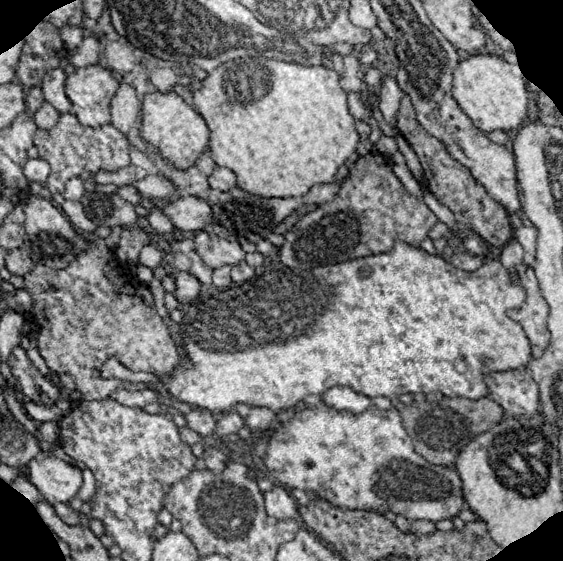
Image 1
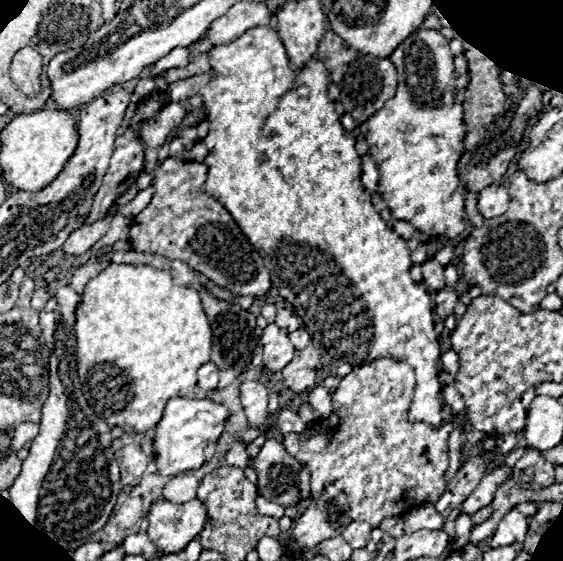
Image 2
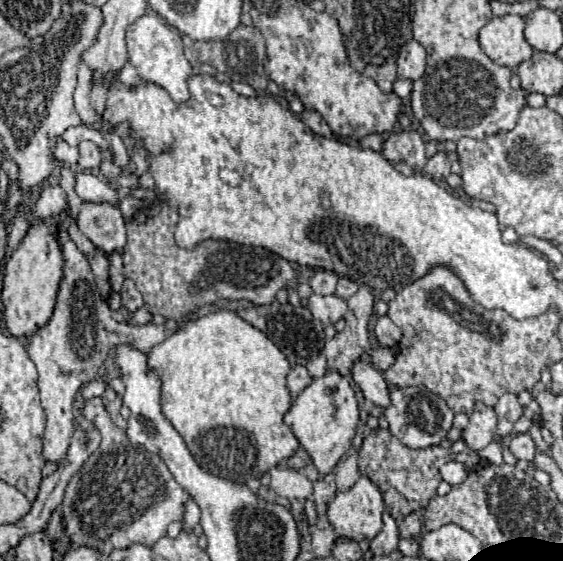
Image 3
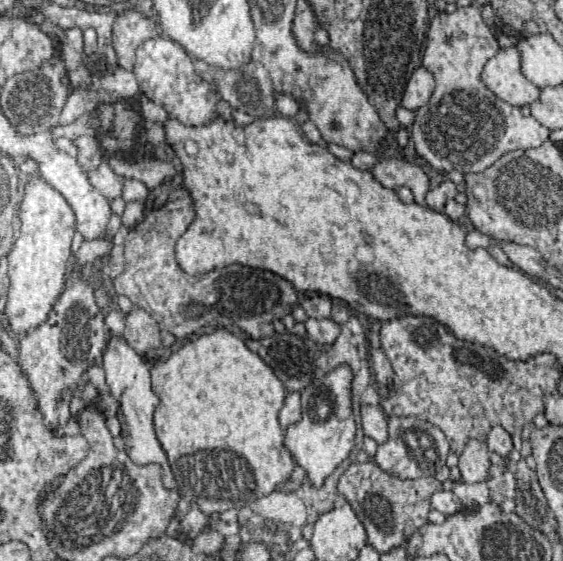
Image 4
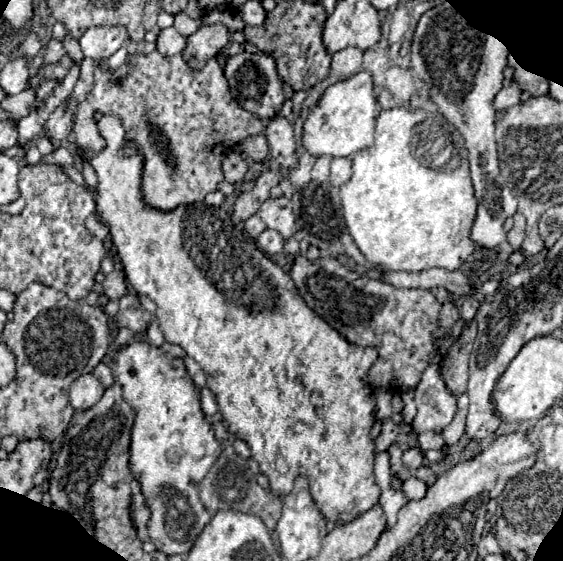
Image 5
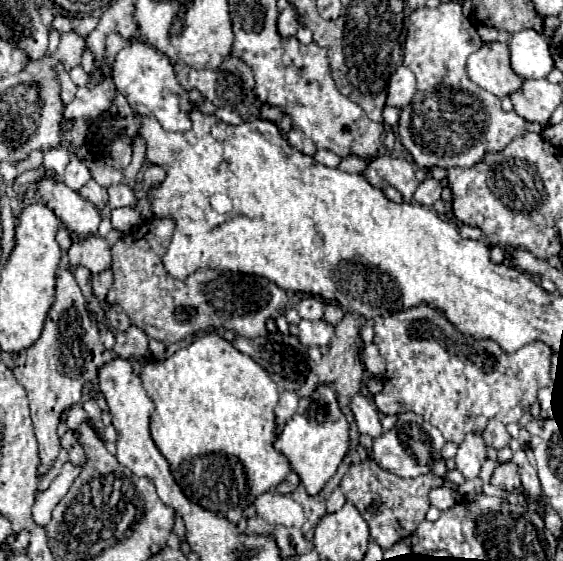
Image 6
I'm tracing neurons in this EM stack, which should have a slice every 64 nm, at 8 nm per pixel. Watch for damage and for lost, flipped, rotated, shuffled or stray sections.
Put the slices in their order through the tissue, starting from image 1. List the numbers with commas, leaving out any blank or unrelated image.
1, 2, 5, 3, 6, 4

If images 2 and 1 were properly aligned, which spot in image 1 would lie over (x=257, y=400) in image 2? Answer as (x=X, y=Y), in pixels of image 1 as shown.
(x=179, y=215)

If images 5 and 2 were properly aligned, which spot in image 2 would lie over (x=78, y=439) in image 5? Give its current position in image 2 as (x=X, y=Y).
(x=506, y=154)

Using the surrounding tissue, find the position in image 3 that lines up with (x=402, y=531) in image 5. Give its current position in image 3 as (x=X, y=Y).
(x=65, y=95)

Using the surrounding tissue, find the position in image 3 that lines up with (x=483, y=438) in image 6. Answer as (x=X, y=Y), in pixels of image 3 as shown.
(x=496, y=411)

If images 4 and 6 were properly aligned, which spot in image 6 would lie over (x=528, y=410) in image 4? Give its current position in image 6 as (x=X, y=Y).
(x=525, y=402)

